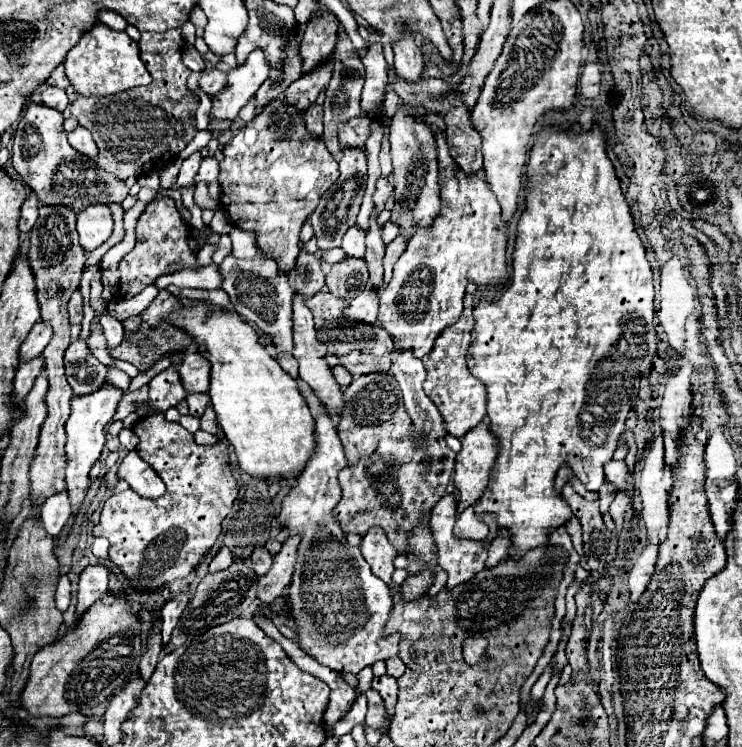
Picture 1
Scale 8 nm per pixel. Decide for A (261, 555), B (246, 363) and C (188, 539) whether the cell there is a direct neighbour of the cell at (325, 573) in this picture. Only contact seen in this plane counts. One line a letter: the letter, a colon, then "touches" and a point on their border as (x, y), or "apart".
A: apart
B: touches (313, 453)
C: apart

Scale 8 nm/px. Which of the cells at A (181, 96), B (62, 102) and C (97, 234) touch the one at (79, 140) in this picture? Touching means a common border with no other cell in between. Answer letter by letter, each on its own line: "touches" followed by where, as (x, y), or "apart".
A: touches (93, 140)
B: apart
C: apart

